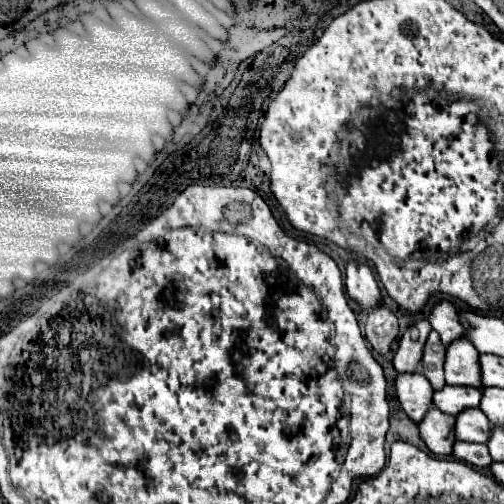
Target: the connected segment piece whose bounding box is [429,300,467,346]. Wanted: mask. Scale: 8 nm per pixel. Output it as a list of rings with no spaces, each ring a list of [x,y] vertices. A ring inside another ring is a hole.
[[[443,300],[443,302],[439,302],[439,304],[433,306],[431,316],[429,316],[429,322],[431,322],[433,330],[439,332],[441,342],[445,346],[451,344],[451,340],[457,340],[457,338],[465,338],[467,336],[463,324],[459,320],[459,310],[451,302],[447,302],[447,300]]]

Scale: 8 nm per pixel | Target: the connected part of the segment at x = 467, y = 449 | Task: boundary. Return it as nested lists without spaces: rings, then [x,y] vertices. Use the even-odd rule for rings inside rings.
[[[455,442],[455,450],[453,450],[453,456],[457,460],[463,460],[471,466],[477,466],[477,468],[489,468],[491,466],[491,456],[487,452],[487,446],[485,444],[471,444],[471,442]]]

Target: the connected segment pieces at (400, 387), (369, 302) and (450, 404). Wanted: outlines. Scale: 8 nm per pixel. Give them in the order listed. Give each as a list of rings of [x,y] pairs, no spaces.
[[[419,372],[399,374],[395,388],[397,388],[397,398],[399,398],[403,410],[407,412],[407,416],[413,422],[419,424],[425,418],[427,410],[433,406],[431,396],[435,390],[433,390],[431,382]]]
[[[357,262],[347,264],[345,288],[347,288],[349,298],[355,300],[367,312],[383,304],[377,280],[367,264],[357,264]]]
[[[445,386],[443,390],[435,392],[433,404],[451,416],[457,416],[465,408],[477,408],[479,396],[483,396],[481,390],[469,388],[469,386]]]

